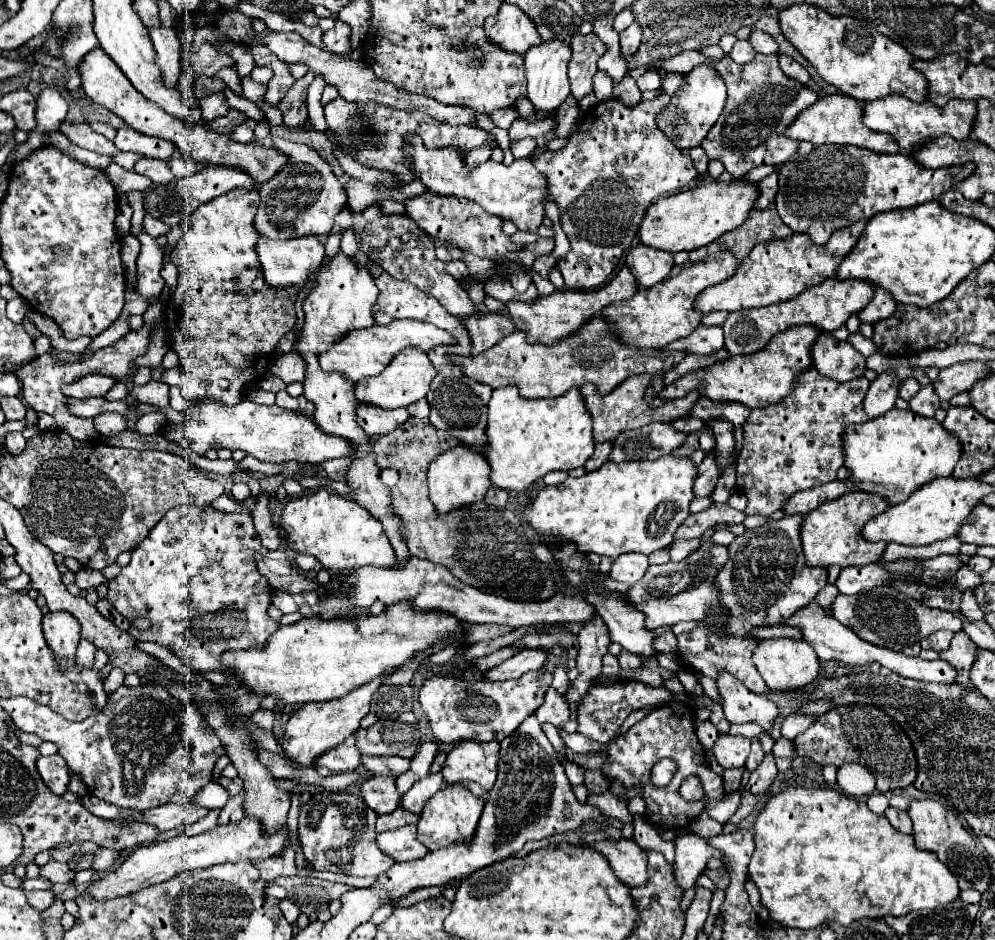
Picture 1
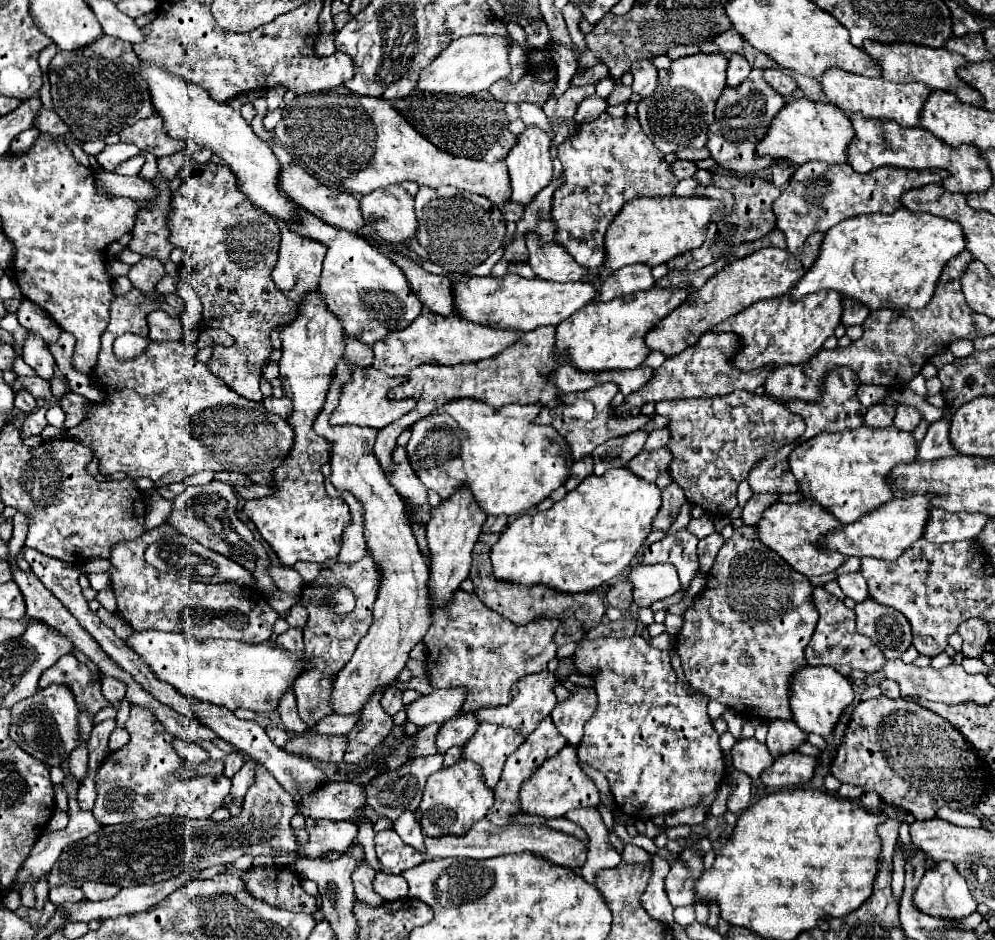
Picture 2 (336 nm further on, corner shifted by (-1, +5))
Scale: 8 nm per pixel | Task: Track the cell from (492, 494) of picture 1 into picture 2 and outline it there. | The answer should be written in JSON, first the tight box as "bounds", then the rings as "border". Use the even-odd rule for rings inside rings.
{"bounds":[483,517,509,533],"border":[[[487,517],[483,525],[483,533],[503,533],[507,523],[509,523],[507,517]]]}

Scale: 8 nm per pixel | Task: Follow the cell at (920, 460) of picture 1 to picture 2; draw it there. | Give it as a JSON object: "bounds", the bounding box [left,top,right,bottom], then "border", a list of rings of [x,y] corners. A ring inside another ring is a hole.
{"bounds":[787,425,917,523],"border":[[[863,425],[861,429],[853,429],[853,431],[847,429],[845,433],[817,435],[813,439],[797,445],[791,451],[791,455],[787,457],[787,461],[789,461],[789,471],[795,475],[795,479],[799,483],[799,493],[803,499],[815,501],[841,523],[853,523],[859,517],[863,517],[865,513],[871,513],[873,509],[877,509],[883,503],[893,499],[893,489],[887,483],[887,475],[891,473],[891,469],[895,465],[909,463],[909,461],[913,461],[913,457],[917,457],[917,443],[911,433],[897,433],[895,427],[869,429]]]}

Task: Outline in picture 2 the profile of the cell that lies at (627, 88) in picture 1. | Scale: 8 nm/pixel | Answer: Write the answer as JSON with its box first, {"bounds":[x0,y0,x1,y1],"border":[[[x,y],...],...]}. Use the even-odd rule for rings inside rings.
{"bounds":[607,83,631,105],"border":[[[617,83],[617,87],[613,89],[613,93],[609,95],[607,103],[609,103],[609,105],[617,105],[617,103],[627,103],[627,101],[629,101],[629,97],[631,97],[631,87],[625,87],[625,85]]]}

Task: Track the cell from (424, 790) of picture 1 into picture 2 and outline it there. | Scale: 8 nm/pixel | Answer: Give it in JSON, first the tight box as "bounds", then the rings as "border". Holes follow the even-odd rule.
{"bounds":[395,811,427,855],"border":[[[405,811],[397,821],[395,821],[395,831],[397,835],[407,843],[411,845],[413,849],[421,851],[423,855],[427,853],[425,845],[423,845],[423,833],[421,833],[421,827],[413,815],[413,811]]]}

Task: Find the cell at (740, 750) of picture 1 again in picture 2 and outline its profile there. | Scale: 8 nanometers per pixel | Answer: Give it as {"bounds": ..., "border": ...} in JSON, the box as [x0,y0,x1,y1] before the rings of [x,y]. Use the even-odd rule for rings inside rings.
{"bounds":[733,739,773,779],"border":[[[743,739],[739,741],[733,751],[733,767],[741,773],[747,773],[751,779],[757,779],[765,769],[773,765],[773,757],[769,755],[767,745],[759,743],[757,739]]]}

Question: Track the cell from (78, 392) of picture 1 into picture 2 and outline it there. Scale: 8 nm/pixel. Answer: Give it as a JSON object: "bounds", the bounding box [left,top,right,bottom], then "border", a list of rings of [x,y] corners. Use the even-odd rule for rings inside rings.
{"bounds":[11,377,51,399],"border":[[[17,377],[11,385],[11,389],[17,393],[19,389],[29,391],[35,399],[51,399],[49,381],[43,381],[41,377]]]}

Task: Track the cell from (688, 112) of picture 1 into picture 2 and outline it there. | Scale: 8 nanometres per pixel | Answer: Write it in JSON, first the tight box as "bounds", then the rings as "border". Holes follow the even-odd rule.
{"bounds":[639,53,727,155],"border":[[[695,53],[691,57],[675,59],[663,77],[659,75],[659,85],[653,97],[645,97],[639,103],[639,123],[661,153],[667,155],[687,147],[705,147],[715,103],[725,89],[725,69],[727,57],[723,53]]]}

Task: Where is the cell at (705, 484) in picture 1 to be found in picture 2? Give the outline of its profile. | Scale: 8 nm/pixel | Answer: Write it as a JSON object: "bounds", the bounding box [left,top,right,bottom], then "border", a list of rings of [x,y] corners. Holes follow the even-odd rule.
{"bounds":[653,481,687,531],"border":[[[675,481],[669,483],[669,485],[663,489],[661,495],[663,495],[663,503],[661,503],[661,509],[659,509],[657,517],[653,519],[653,531],[669,529],[671,523],[673,523],[673,519],[677,517],[679,507],[687,501],[683,489],[681,489]]]}

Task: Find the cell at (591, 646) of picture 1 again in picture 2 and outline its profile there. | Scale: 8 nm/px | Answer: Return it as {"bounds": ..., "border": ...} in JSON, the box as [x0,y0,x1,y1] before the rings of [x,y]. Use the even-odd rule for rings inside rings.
{"bounds":[551,687,597,747],"border":[[[577,687],[571,693],[571,699],[559,703],[557,709],[553,709],[551,719],[557,731],[567,739],[567,743],[577,747],[583,739],[583,725],[589,721],[595,709],[597,709],[597,695],[593,693],[593,689]]]}

